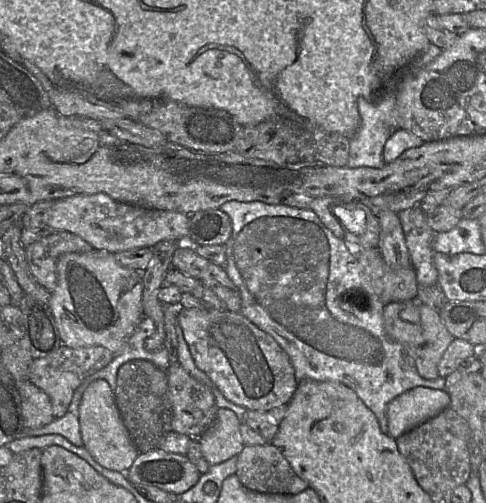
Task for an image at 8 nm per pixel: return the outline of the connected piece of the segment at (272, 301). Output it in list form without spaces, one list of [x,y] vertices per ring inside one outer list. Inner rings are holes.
[[[236,200],[224,203],[220,207],[220,210],[225,212],[232,222],[232,234],[224,244],[226,254],[224,268],[231,281],[240,291],[241,313],[262,330],[269,333],[286,351],[295,370],[295,376],[298,382],[303,379],[312,379],[315,381],[335,381],[348,386],[375,414],[380,429],[384,434],[389,434],[387,406],[397,396],[415,387],[445,390],[445,378],[440,376],[435,380],[422,378],[417,371],[415,360],[408,353],[407,349],[402,344],[388,337],[384,328],[383,309],[385,305],[375,293],[371,281],[359,263],[355,252],[348,247],[344,239],[336,237],[333,232],[325,226],[314,211],[286,205],[271,205],[259,201],[240,202]],[[362,305],[367,306],[365,317],[364,311],[360,309]]]

